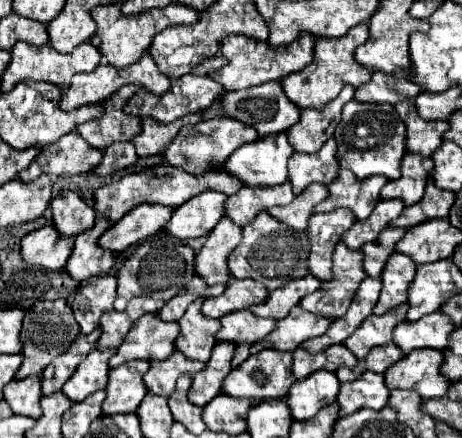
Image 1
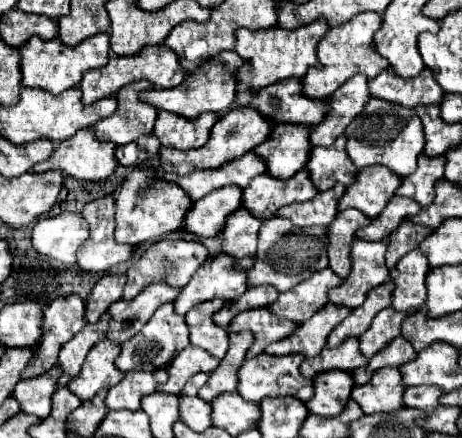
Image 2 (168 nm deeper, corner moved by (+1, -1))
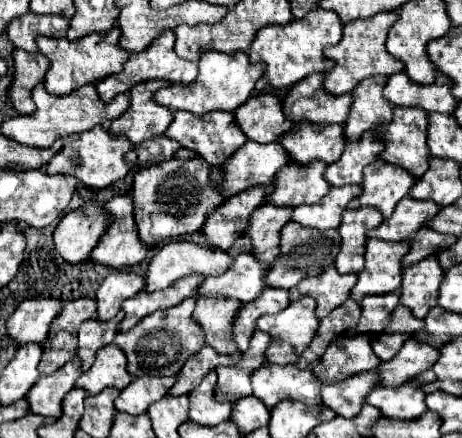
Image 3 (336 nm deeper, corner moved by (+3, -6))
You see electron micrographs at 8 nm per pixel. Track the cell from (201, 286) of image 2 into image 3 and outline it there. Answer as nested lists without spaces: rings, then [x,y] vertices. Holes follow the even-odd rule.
[[[240,254],[226,272],[204,276],[204,282],[198,286],[198,294],[250,302],[260,294],[260,290],[264,290],[264,272],[268,272],[268,268],[268,264],[260,264],[250,254]]]

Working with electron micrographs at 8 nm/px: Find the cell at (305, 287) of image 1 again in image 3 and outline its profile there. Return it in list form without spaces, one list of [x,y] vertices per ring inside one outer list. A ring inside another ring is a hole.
[[[326,268],[320,276],[314,276],[312,280],[302,280],[296,288],[290,288],[290,300],[310,296],[316,300],[316,318],[322,320],[332,312],[336,306],[344,304],[348,298],[348,292],[356,284],[356,274],[338,274],[338,270]]]

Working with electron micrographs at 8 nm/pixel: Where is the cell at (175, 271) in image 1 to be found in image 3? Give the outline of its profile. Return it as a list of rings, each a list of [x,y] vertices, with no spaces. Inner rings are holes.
[[[170,242],[166,246],[162,246],[156,256],[152,258],[148,272],[146,272],[146,292],[154,292],[154,290],[162,290],[166,286],[170,286],[174,280],[190,276],[190,274],[214,274],[214,272],[224,272],[224,268],[228,268],[228,264],[232,264],[232,258],[220,250],[220,248],[208,248],[208,246],[198,246],[194,242]]]

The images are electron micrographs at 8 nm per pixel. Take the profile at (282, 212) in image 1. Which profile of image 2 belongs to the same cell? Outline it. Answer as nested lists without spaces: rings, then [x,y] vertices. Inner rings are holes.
[[[334,185],[330,191],[318,193],[314,199],[306,203],[296,203],[290,207],[280,207],[276,217],[290,219],[298,227],[310,225],[330,225],[338,215],[338,201],[344,195],[344,185]]]

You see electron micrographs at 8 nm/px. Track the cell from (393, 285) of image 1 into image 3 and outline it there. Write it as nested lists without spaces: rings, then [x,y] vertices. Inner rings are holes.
[[[426,256],[424,260],[402,270],[402,288],[400,288],[400,304],[410,308],[416,318],[424,318],[430,308],[436,306],[436,292],[444,270],[436,264],[434,256]]]

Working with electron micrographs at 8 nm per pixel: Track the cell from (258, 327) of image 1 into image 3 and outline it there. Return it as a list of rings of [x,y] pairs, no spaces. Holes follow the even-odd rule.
[[[300,298],[300,300],[290,302],[290,306],[284,312],[260,316],[260,320],[256,322],[258,330],[264,330],[272,338],[266,348],[266,354],[264,354],[266,364],[294,364],[300,358],[300,354],[304,352],[306,344],[312,340],[312,336],[316,334],[316,328],[318,328],[314,308],[316,308],[316,304],[312,298]]]

